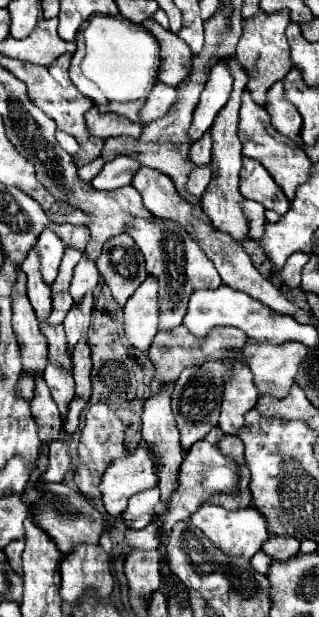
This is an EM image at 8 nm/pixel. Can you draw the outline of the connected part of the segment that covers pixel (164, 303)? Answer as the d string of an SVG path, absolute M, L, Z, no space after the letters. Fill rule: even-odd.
M135 218L127 224L127 234L135 240L139 250L145 256L147 272L159 278L159 330L171 330L181 324L189 296L197 288L215 288L221 284L221 278L215 270L215 266L209 262L209 258L203 254L199 244L187 234L187 228L179 226L179 222L169 218Z

